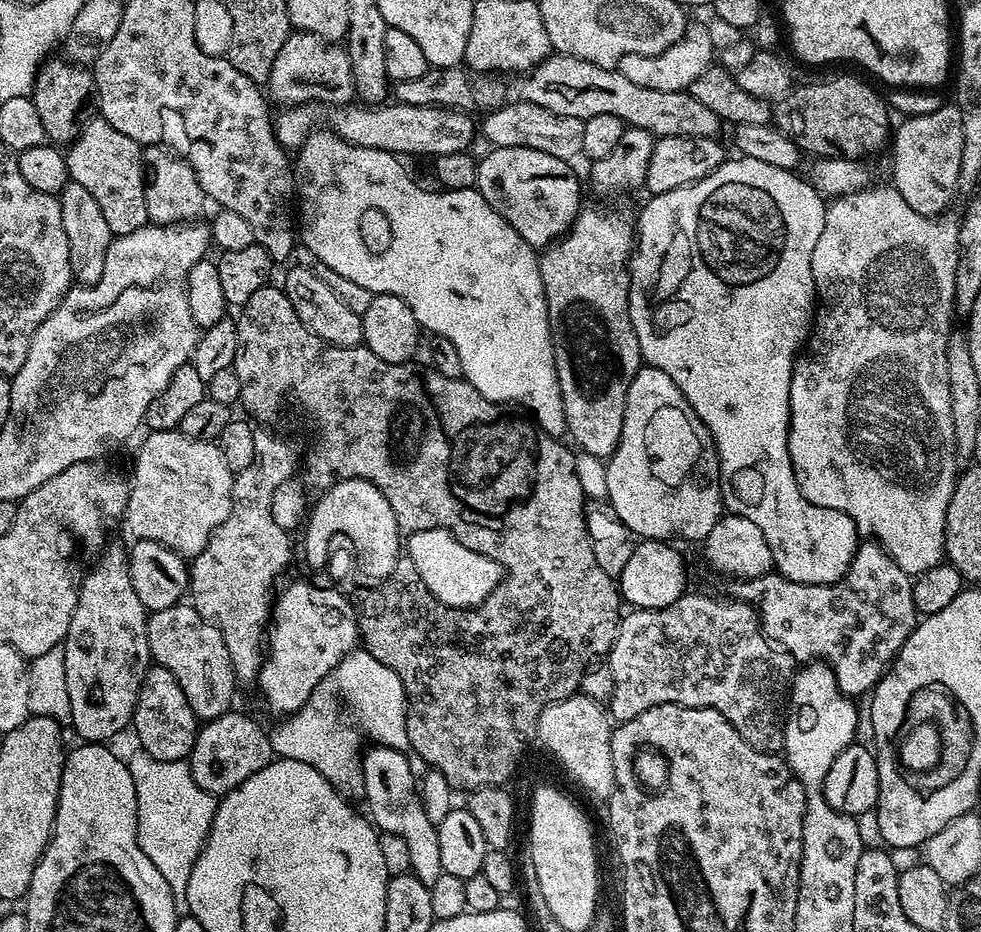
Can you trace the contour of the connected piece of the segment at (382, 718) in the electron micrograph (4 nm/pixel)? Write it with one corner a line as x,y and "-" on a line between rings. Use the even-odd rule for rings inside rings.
367,650
357,651
347,656
334,673
336,688
342,699
348,703
352,716
373,736
373,741
384,746
400,746
407,741
406,695
402,682
390,666
378,662

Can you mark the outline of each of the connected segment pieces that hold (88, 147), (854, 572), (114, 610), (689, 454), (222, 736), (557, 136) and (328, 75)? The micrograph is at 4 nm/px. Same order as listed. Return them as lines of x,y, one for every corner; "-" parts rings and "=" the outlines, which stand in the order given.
90,118
76,135
76,139
66,148
68,161
68,175
71,183
83,186
89,194
98,201
102,214
106,217
106,226
110,226
113,237
125,236
134,230
143,228
149,223
146,210
146,161
142,151
142,145
134,142
134,138
126,138
122,130
114,130
110,122
102,118
=
864,542
856,549
856,556
848,573
833,584
803,584
787,580
779,574
760,576
757,580
733,583
731,595
744,600
760,613
760,626
783,651
791,654
793,661
825,660
827,667
836,673
838,686
849,698
860,698
871,693
876,683
884,677
908,635
918,623
914,606
913,577
908,575
881,544
=
110,549
89,572
87,569
83,573
78,602
62,645
66,658
67,689
70,690
70,724
76,727
81,741
112,742
124,727
127,729
131,725
138,694
150,667
148,618
149,613
134,590
134,582
130,582
125,549
=
647,366
637,370
626,394
622,438
607,461
606,496
633,537
702,542
720,520
720,460
712,443
704,441
704,448
695,427
688,403
670,374
=
229,710
226,714
207,721
197,731
192,747
192,777
198,786
202,786
202,790
217,798
223,798
230,790
242,786
250,774
258,774
258,770
271,764
274,759
272,742
266,728
264,732
258,721
236,711
=
506,102
500,108
494,108
479,121
478,132
489,140
492,148
509,148
522,146
542,150
542,154
551,154
574,170
574,174
581,178
587,177
592,168
592,161
588,159
586,150
582,150
579,139
568,137
568,132
575,133
577,121
568,116
555,116
550,110
542,110
542,106
534,106
530,102
=
289,35
282,50
278,50
278,58
274,58
274,66
270,68
266,81
267,95
273,101
276,99
280,106
317,106
323,100
328,106
347,106
353,103
356,87
347,47
336,42
325,43
323,60
314,49
308,48
312,43
314,40
311,35

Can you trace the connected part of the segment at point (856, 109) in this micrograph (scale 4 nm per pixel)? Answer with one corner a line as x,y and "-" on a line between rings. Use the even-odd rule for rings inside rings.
848,76
793,87
787,96
775,101
774,126
792,139
801,153
809,152
812,158
842,156
846,160
860,160
883,148
885,151
890,140
888,108
883,98
866,81
851,80

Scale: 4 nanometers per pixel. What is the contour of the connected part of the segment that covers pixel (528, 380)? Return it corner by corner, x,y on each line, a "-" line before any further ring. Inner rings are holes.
313,130
294,156
298,220
299,223
300,220
304,223
304,232
302,228
303,247
309,248
322,262
326,262
326,266
330,266
330,270
338,270
338,274
342,274
342,278
350,278
350,282
358,282
358,286
366,286
366,290
370,290
373,294
385,292
402,298
402,302
406,302
406,306
410,306
414,310
414,318
420,323
421,329
425,333
441,336
454,342
454,350
458,350
463,379
469,380
486,398
501,402
517,400
518,403
525,404
533,412
531,415
540,431
556,434
556,431
561,431
564,428
566,414
564,413
564,404
558,395
560,383
556,380
556,364
552,360
552,335
548,325
548,307
544,297
537,249
531,248
520,237
518,230
514,230
514,226
507,224
488,205
486,198
482,198
482,194
476,191
475,187
453,192
447,190
431,192
428,188
419,188
408,177
408,172
400,160
403,159
394,152
356,147
331,130
325,130
325,132

